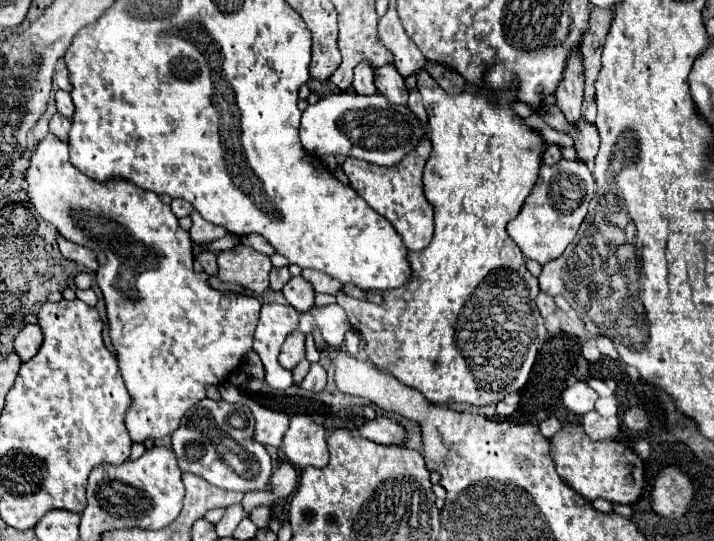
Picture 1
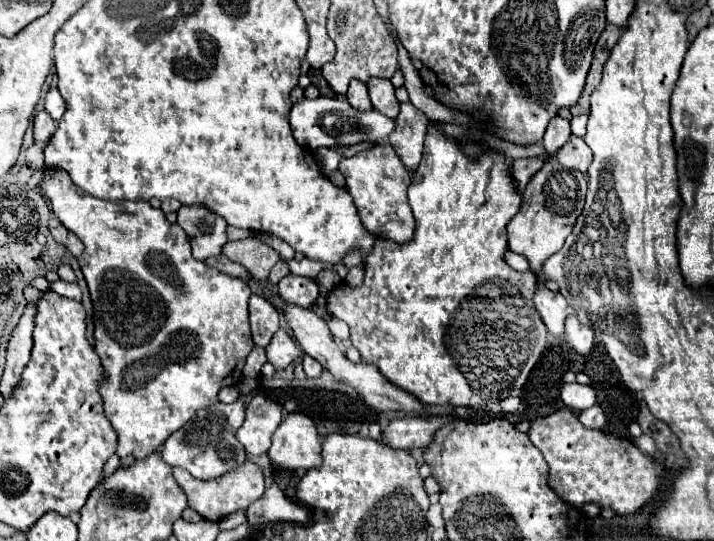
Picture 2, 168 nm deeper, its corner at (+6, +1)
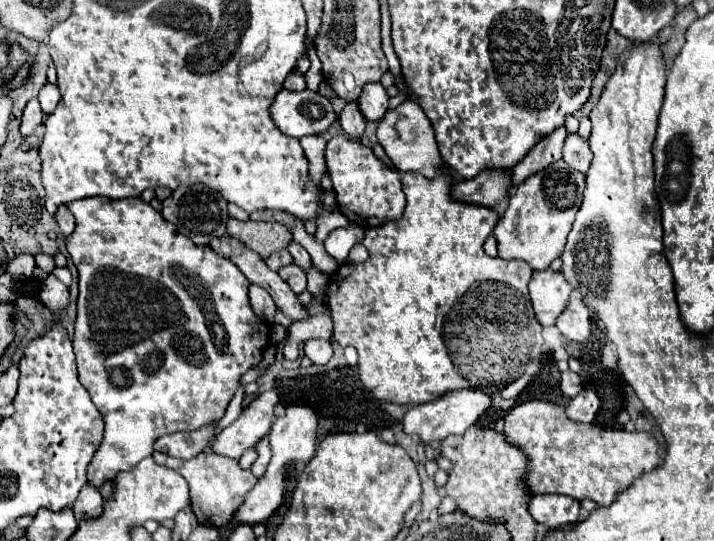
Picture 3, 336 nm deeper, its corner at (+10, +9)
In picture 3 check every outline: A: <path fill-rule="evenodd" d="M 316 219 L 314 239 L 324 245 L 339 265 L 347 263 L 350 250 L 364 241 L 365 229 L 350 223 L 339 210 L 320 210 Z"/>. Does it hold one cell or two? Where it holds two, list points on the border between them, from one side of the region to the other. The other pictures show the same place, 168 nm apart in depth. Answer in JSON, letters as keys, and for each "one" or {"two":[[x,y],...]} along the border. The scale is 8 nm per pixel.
{"A":{"two":[[349,223],[344,227],[332,229],[327,234],[323,243]]}}

